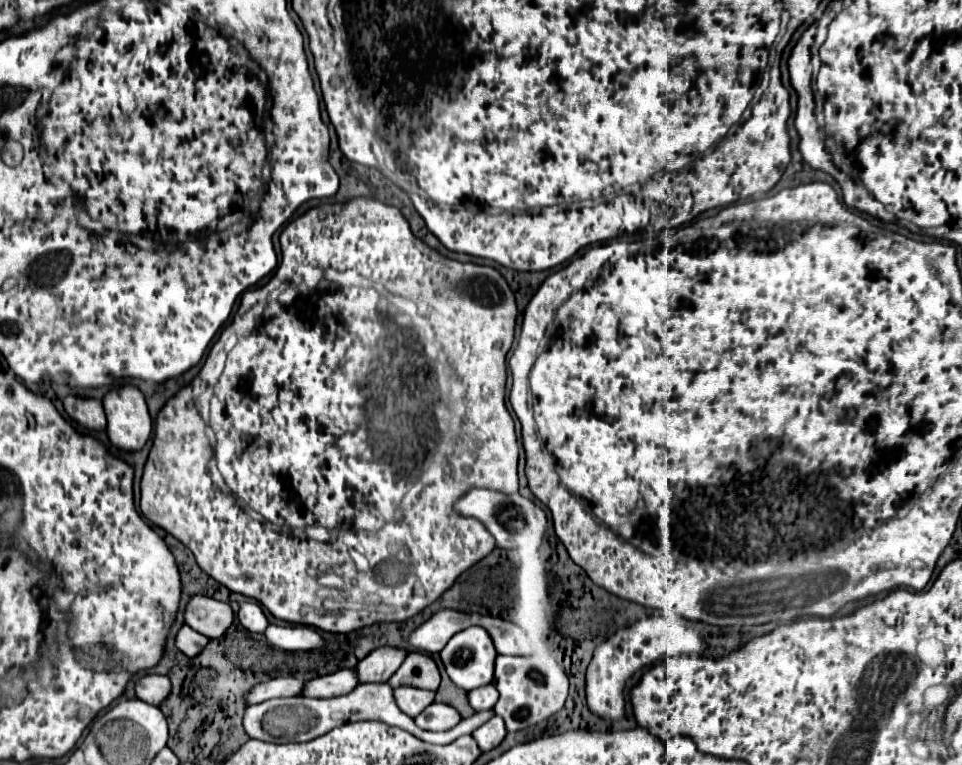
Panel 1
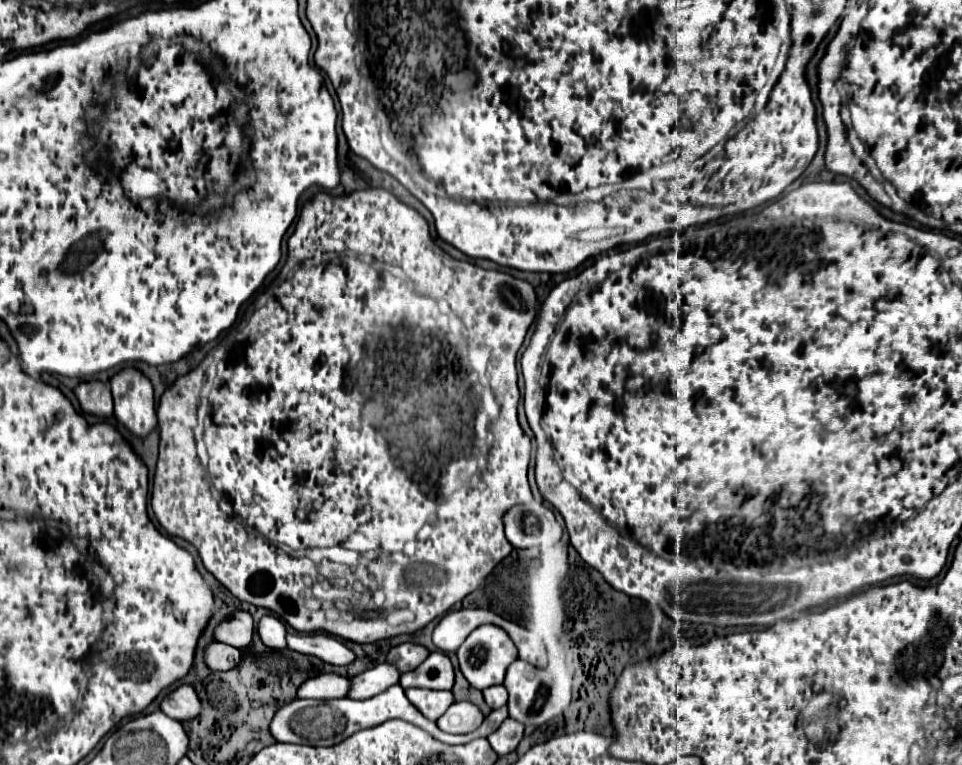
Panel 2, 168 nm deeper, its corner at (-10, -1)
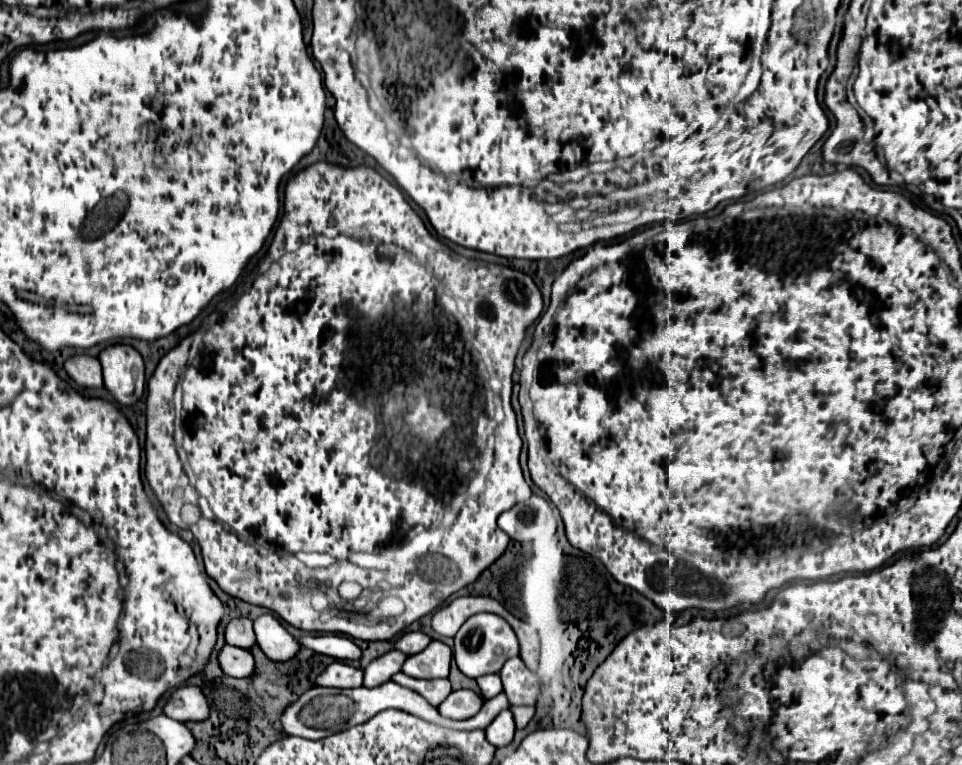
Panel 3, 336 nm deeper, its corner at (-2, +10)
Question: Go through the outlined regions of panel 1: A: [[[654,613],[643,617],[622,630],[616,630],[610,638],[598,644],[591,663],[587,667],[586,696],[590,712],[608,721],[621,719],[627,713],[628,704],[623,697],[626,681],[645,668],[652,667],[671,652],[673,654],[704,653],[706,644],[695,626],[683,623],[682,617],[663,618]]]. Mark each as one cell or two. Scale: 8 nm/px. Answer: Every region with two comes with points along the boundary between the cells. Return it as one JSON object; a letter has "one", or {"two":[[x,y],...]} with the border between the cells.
{"A":"one"}

